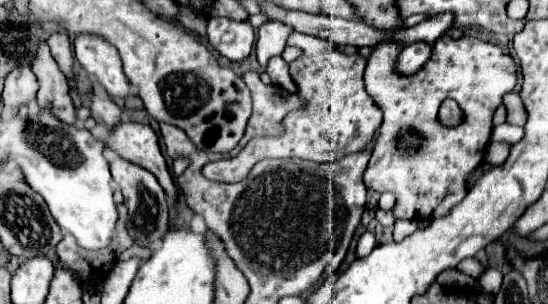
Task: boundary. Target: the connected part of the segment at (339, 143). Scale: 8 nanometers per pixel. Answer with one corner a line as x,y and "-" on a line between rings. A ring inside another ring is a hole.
291,33
287,45
303,49
303,55
291,63
289,73
297,85
299,97
307,103
305,111
289,113
283,119
283,131
279,135
253,137
237,157
205,165
201,173
207,179
219,183
239,183
247,177
253,165
263,159
307,159
333,163
339,157
361,151
381,125
381,109
377,109
377,103
371,101
363,85
365,59
357,59
359,65
355,65
355,57
339,53
329,41
301,33

